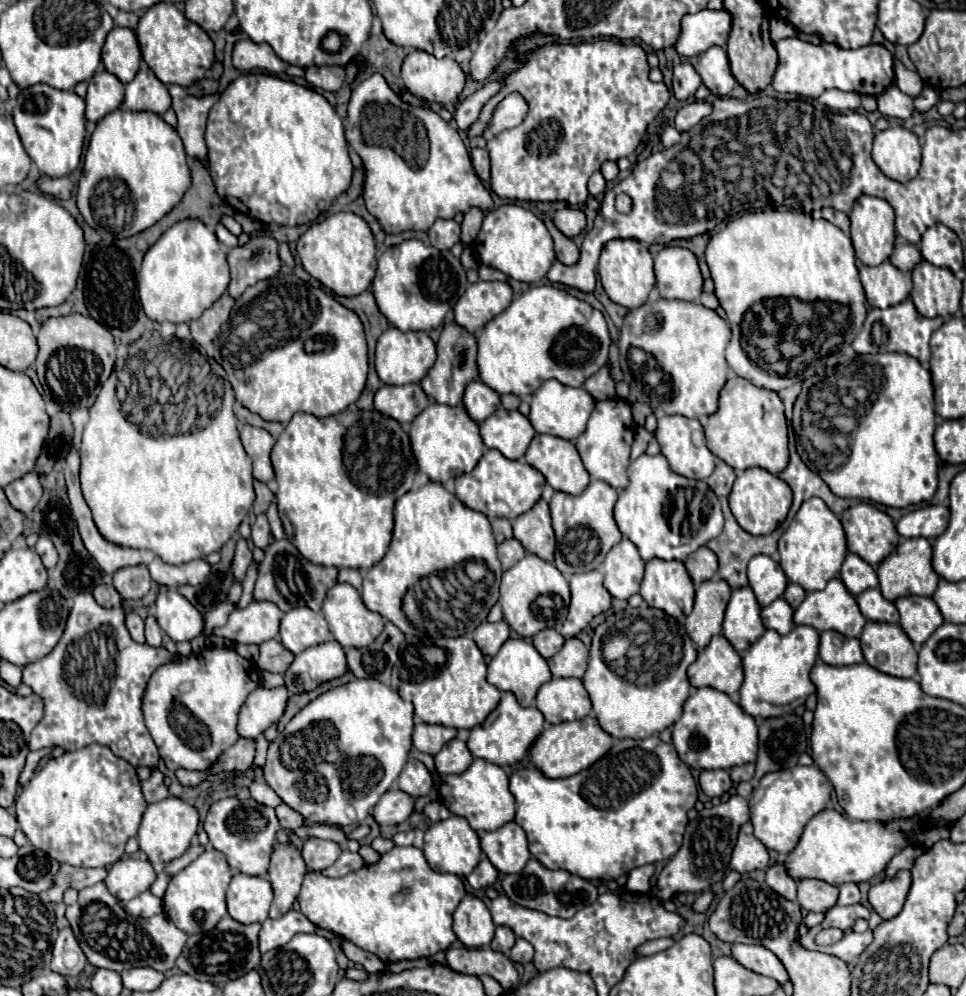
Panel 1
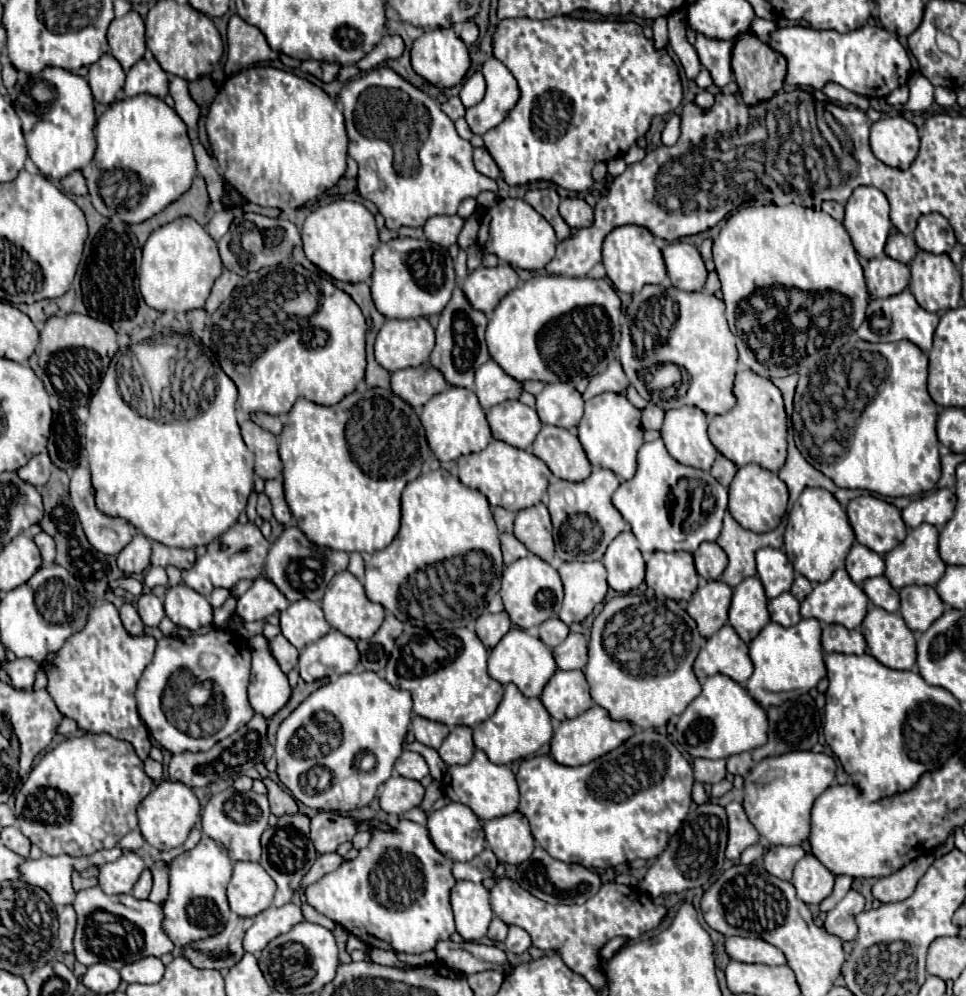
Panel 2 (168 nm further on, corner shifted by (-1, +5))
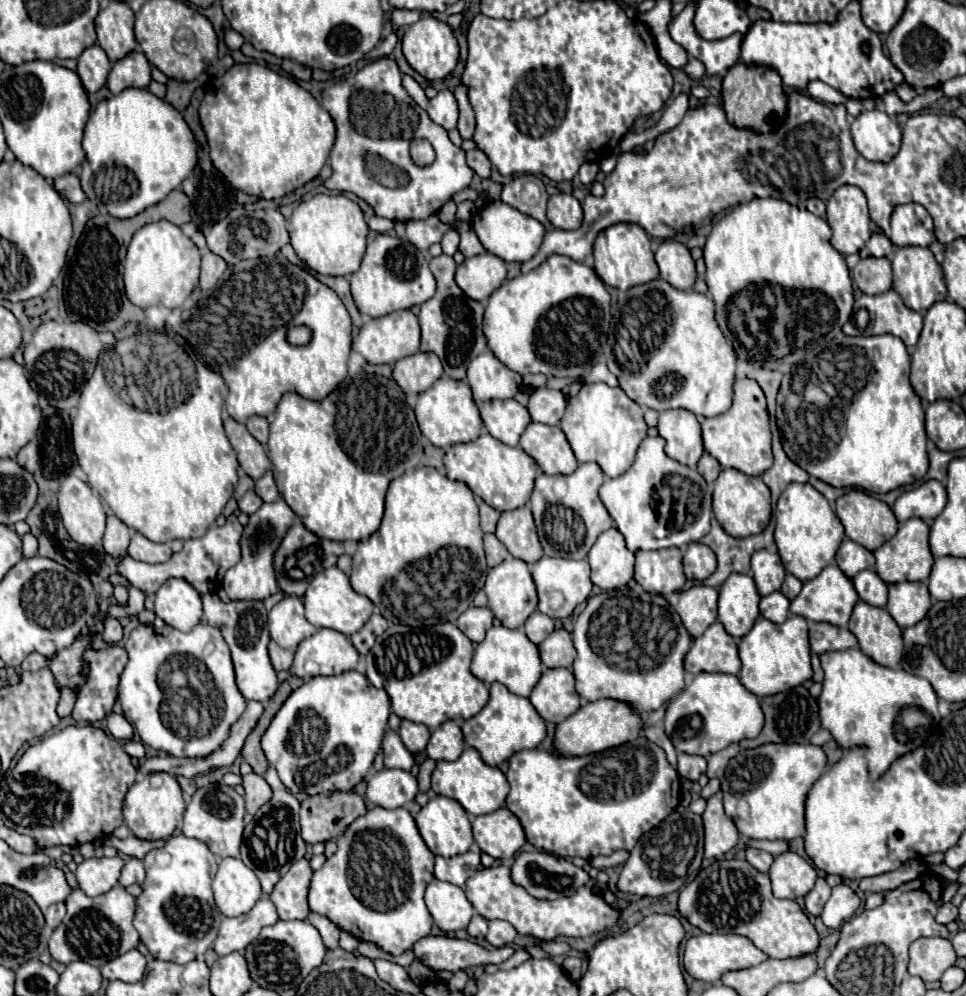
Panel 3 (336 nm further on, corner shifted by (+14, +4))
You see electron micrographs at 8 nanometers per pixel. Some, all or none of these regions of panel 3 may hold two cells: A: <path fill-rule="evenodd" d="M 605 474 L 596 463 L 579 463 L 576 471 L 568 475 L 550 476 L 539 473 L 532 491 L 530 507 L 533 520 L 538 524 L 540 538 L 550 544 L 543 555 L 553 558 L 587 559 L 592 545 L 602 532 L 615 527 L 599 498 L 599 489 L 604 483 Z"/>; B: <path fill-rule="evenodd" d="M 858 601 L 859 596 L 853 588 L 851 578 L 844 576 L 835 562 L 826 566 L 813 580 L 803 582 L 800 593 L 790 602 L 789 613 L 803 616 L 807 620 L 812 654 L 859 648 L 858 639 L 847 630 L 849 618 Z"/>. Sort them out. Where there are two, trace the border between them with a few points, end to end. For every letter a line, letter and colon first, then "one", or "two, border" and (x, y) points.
A: one
B: two, border (807, 621), (813, 620), (846, 627)

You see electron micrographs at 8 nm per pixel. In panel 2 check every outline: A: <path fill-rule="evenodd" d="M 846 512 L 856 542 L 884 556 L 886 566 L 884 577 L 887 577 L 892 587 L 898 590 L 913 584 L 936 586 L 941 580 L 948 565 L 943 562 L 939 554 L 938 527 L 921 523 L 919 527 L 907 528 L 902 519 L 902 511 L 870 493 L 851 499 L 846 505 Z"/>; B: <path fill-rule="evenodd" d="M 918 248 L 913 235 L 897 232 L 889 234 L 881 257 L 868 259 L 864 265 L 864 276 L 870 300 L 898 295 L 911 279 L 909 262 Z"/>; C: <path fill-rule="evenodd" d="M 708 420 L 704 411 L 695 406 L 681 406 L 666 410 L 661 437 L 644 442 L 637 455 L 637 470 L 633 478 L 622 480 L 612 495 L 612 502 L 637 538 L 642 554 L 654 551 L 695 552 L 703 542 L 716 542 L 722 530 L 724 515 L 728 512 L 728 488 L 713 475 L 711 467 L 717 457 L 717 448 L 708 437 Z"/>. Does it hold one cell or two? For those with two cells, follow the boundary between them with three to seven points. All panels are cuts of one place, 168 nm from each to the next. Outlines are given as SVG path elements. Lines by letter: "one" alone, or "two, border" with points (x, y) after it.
A: two, border (908, 528), (905, 538), (884, 556)
B: two, border (884, 254), (896, 260), (907, 264)
C: two, border (662, 438), (664, 447), (676, 460), (709, 472)

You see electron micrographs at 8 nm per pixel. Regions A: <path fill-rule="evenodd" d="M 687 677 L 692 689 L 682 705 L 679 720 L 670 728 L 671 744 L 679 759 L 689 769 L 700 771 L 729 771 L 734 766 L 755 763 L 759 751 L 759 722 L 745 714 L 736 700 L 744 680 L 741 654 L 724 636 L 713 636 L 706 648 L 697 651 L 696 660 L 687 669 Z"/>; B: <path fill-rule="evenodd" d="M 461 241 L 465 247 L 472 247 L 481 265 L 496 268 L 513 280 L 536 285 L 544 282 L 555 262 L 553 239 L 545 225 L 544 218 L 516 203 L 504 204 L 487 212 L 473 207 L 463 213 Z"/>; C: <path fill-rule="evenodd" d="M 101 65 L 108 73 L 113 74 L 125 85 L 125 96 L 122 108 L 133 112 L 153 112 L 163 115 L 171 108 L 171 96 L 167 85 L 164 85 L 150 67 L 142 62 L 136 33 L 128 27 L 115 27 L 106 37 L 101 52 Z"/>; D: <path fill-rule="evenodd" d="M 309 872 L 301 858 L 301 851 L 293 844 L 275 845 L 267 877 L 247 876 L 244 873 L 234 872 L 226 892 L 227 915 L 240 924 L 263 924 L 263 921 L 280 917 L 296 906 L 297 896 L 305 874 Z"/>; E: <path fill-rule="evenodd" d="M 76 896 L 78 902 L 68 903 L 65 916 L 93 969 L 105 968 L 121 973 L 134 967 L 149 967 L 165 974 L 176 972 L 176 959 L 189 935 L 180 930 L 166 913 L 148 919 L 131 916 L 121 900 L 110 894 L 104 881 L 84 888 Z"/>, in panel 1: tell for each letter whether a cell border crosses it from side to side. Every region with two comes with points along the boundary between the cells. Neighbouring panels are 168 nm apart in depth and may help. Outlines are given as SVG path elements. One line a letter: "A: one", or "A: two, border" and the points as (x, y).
A: two, border (692, 688), (713, 687), (735, 699)
B: two, border (486, 212), (474, 237), (473, 246)
C: two, border (142, 62), (133, 78), (124, 84)
D: two, border (267, 877), (272, 890), (272, 901), (268, 910), (269, 916)
E: one

